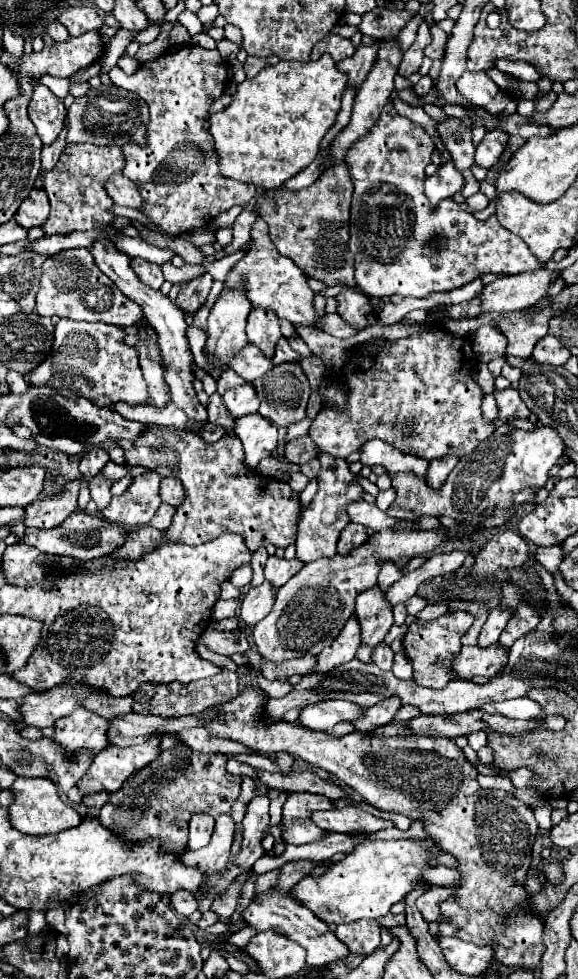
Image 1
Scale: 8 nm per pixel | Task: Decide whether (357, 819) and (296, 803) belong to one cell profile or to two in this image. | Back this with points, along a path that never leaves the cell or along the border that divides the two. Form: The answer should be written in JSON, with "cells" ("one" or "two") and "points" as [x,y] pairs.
{"cells":"two","points":[[326,832],[326,830],[313,824],[310,817],[313,812],[334,807]]}

